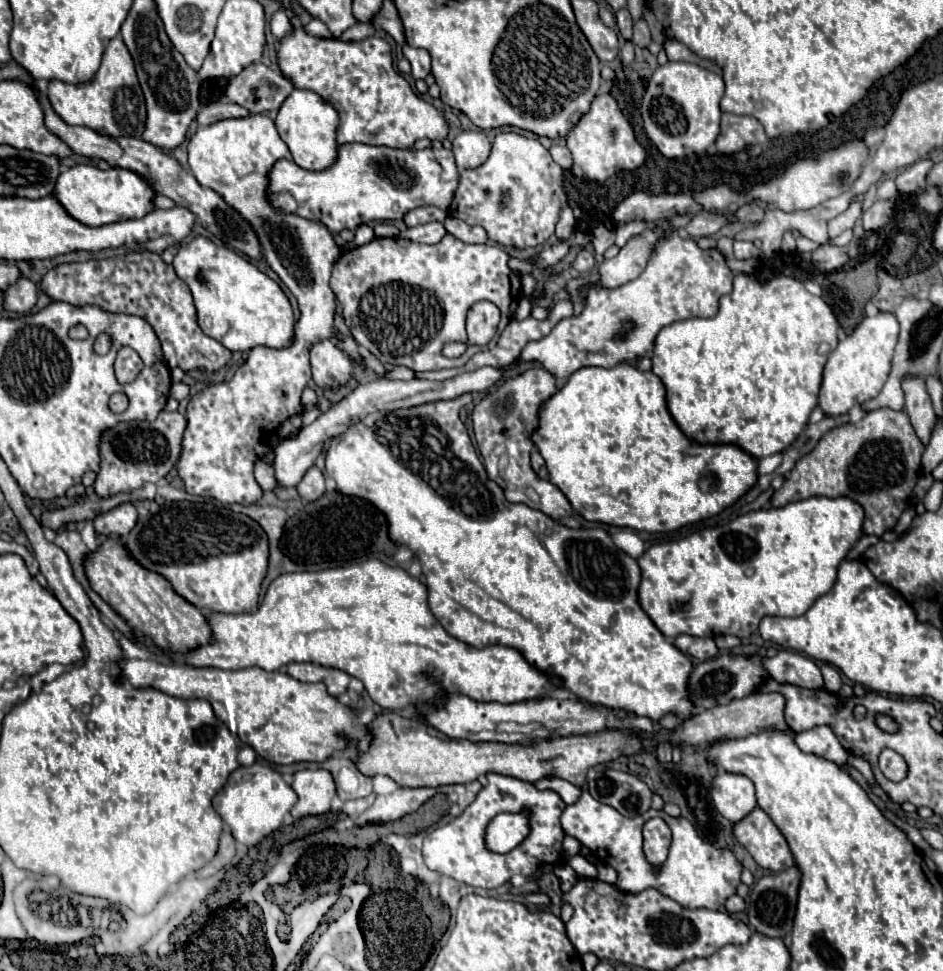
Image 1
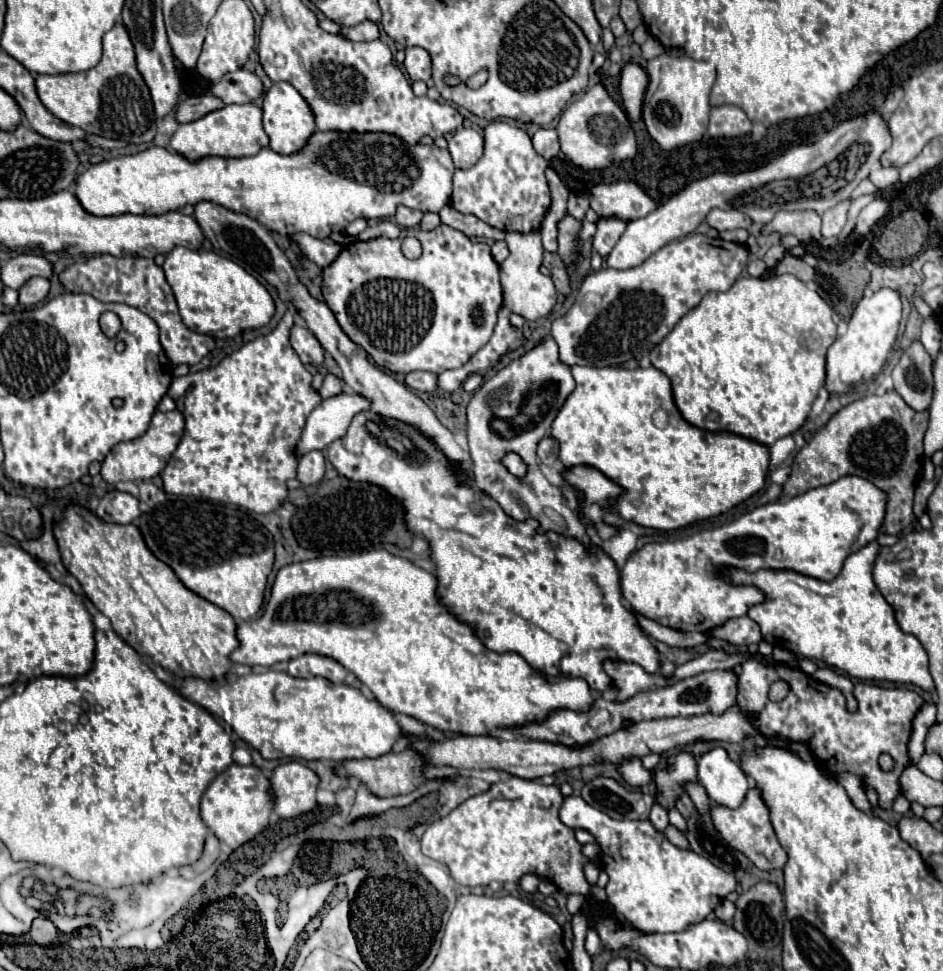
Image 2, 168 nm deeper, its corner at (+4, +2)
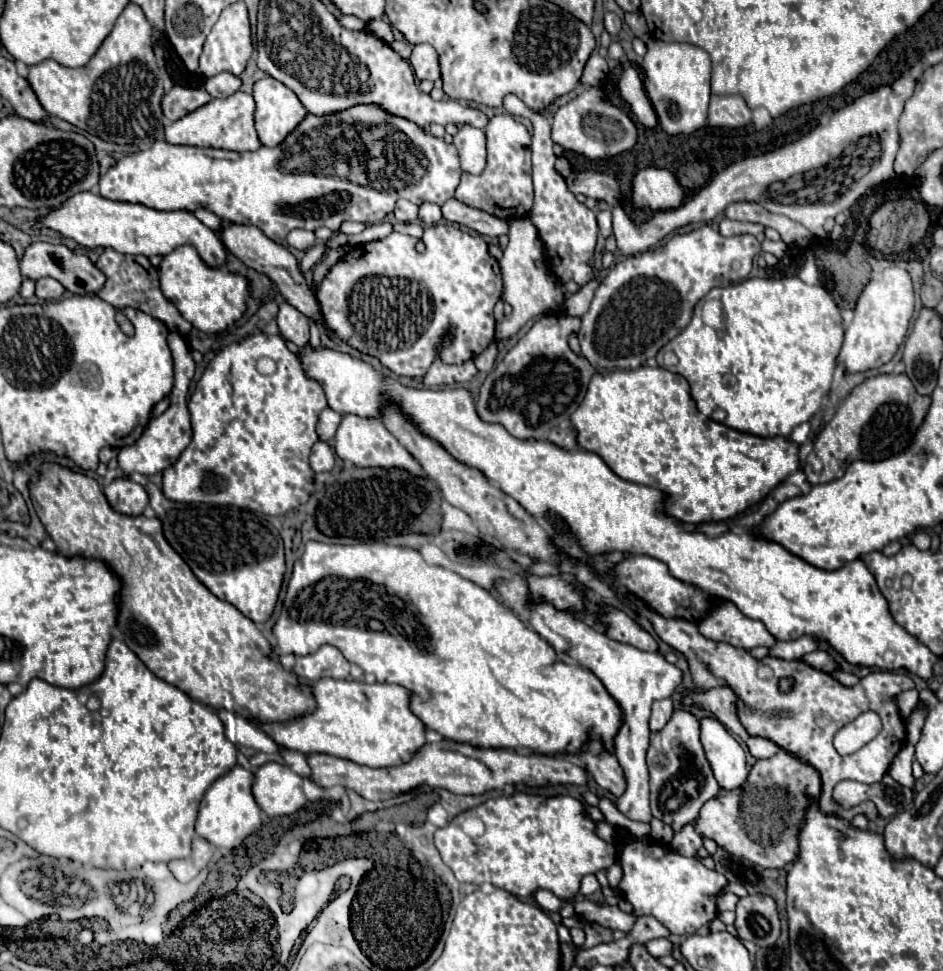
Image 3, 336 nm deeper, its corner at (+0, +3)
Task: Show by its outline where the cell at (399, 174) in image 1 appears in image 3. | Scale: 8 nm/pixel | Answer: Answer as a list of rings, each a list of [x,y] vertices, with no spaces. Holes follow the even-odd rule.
[[[348,108],[346,112],[336,112],[334,116],[306,116],[306,120],[278,146],[278,148],[258,148],[256,152],[226,152],[226,150],[216,150],[216,148],[196,148],[196,146],[174,146],[168,142],[154,142],[148,150],[128,154],[120,158],[112,168],[108,168],[106,174],[100,176],[98,188],[100,196],[108,200],[118,200],[118,202],[132,202],[132,204],[144,204],[154,210],[188,210],[194,212],[196,208],[206,208],[214,212],[222,220],[230,220],[236,224],[254,224],[258,226],[270,240],[274,242],[284,242],[288,232],[294,228],[304,228],[304,230],[316,230],[320,226],[326,226],[330,230],[340,230],[342,222],[354,220],[354,222],[364,222],[364,224],[378,224],[382,222],[392,210],[398,198],[406,198],[414,204],[424,204],[424,202],[434,202],[438,206],[444,206],[446,200],[454,198],[454,190],[460,184],[460,162],[458,162],[458,150],[452,144],[446,144],[442,138],[434,138],[420,130],[416,124],[410,124],[408,120],[402,120],[398,116],[386,116],[380,108]]]

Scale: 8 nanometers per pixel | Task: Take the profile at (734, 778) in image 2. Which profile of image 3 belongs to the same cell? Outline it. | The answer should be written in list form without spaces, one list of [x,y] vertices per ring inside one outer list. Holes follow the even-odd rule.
[[[704,718],[700,726],[702,726],[702,746],[720,788],[724,790],[742,788],[742,784],[748,778],[742,746],[714,718]]]

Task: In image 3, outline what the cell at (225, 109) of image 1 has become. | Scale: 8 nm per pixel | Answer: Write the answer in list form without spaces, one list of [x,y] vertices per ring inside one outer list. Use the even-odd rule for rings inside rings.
[[[174,86],[164,98],[162,98],[162,110],[168,120],[178,120],[200,106],[208,104],[212,96],[204,88],[184,88],[184,86]]]

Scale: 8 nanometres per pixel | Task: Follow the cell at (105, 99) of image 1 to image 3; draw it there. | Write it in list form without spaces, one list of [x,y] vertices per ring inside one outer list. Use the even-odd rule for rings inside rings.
[[[128,4],[114,30],[82,68],[66,68],[44,60],[28,72],[28,82],[50,116],[66,120],[102,140],[150,148],[160,138],[162,78],[150,44],[150,24],[136,4]]]

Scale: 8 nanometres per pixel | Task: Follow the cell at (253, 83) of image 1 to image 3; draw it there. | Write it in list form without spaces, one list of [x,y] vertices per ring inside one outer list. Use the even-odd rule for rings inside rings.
[[[222,72],[218,76],[212,76],[206,80],[204,88],[212,98],[228,98],[234,92],[238,92],[242,86],[242,80],[230,72]]]

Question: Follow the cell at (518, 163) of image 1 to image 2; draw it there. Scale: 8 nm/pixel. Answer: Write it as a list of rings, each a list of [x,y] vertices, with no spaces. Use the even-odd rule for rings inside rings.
[[[492,121],[484,129],[484,155],[468,171],[456,169],[452,205],[462,213],[472,213],[502,231],[528,233],[540,227],[548,207],[550,189],[544,175],[548,161],[540,157],[526,131],[504,121]]]

